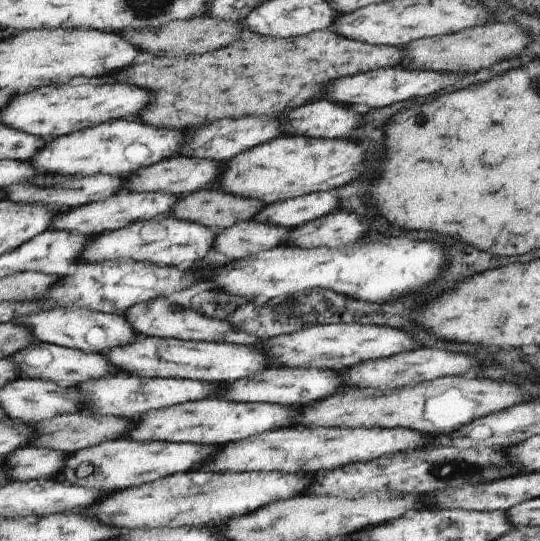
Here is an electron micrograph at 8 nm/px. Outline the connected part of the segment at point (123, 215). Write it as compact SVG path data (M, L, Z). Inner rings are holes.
M121 189L113 193L111 197L103 201L93 201L79 205L79 207L69 207L55 213L49 230L68 231L69 233L79 233L79 235L93 236L103 231L115 231L126 227L136 221L145 221L153 217L158 219L163 215L169 215L171 207L177 203L178 196L163 195L163 193L129 193Z

